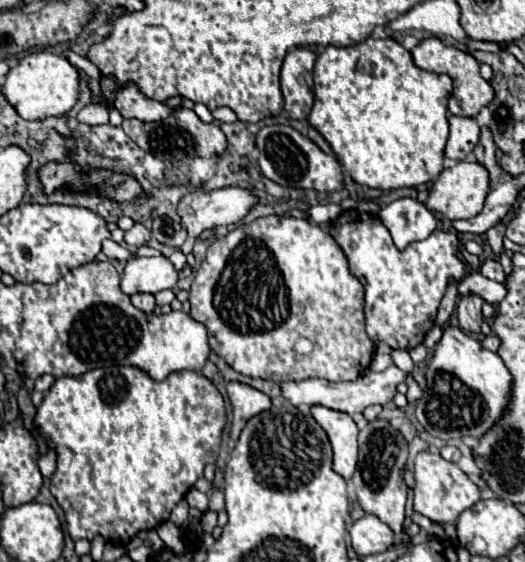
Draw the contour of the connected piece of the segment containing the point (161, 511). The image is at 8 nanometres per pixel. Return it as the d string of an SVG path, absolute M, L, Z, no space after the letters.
M110 366L110 368L90 370L82 376L62 376L62 378L58 378L52 384L52 388L44 394L44 400L36 410L34 428L46 438L48 448L56 452L56 472L50 478L50 492L64 510L66 528L68 528L70 538L74 542L78 542L78 540L92 542L96 536L102 536L106 542L124 546L124 544L128 544L130 536L136 536L140 530L152 530L160 522L166 522L170 518L170 512L174 510L174 506L186 496L186 492L202 476L206 462L216 460L218 450L220 450L220 436L222 436L224 424L226 424L226 408L224 408L224 400L222 400L220 392L216 390L216 386L208 378L204 378L202 374L188 372L188 370L174 372L162 382L154 382L148 374L144 374L138 368L130 368L130 366Z

